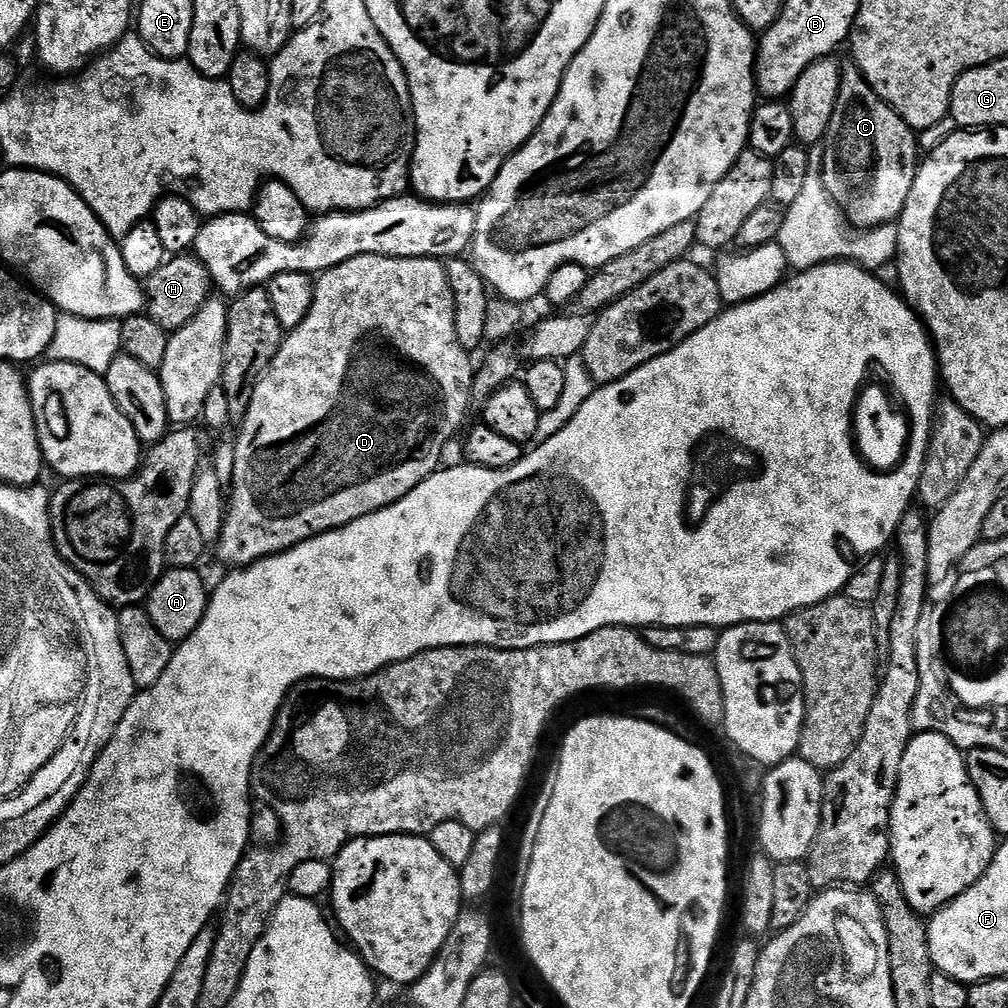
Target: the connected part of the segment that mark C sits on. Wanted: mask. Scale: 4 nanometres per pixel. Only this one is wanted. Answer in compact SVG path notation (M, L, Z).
M851 62L841 67L838 100L834 102L834 114L830 118L830 126L826 130L822 145L822 182L828 194L843 209L847 223L856 230L880 228L884 224L893 223L904 211L910 186L914 186L918 167L918 136L885 100L874 94L870 82L866 82L864 75Z

